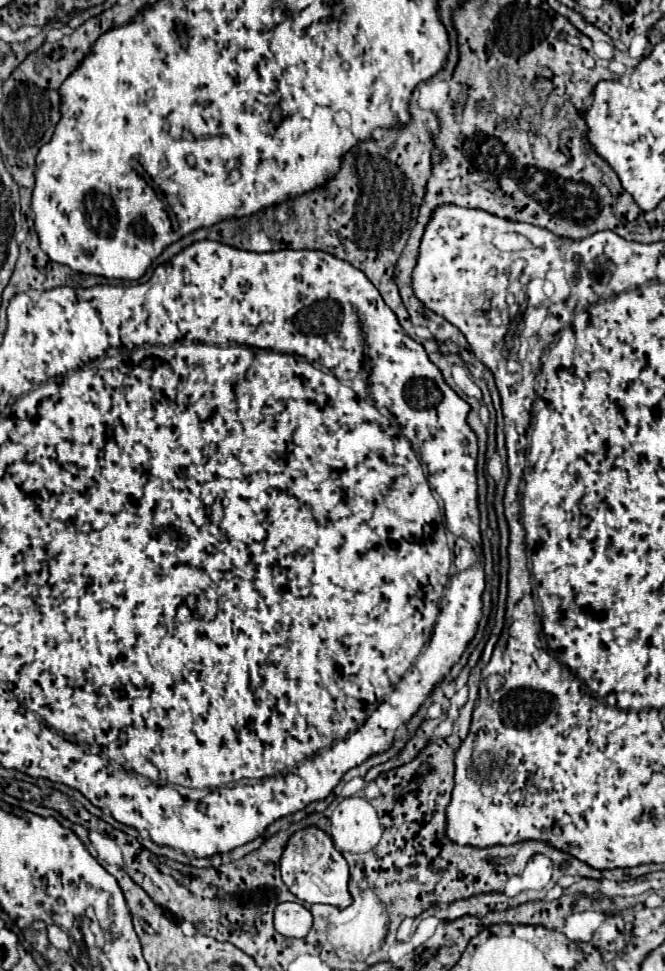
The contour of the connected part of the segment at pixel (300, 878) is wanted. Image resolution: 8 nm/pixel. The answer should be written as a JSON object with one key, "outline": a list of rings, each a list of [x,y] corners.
{"outline":[[[308,827],[290,837],[280,859],[280,871],[282,871],[282,881],[286,883],[286,887],[300,901],[306,901],[310,905],[328,903],[340,909],[352,903],[352,897],[348,893],[348,877],[350,877],[348,863],[344,861],[342,853],[334,849],[330,835],[326,835],[318,827]]]}

